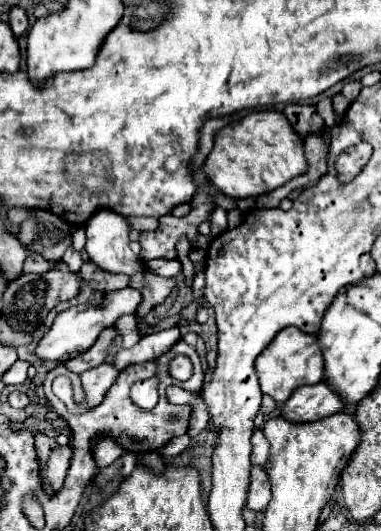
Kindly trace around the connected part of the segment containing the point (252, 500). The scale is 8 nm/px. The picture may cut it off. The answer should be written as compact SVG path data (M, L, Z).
M261 465L251 467L251 485L249 485L249 497L247 507L251 511L263 511L271 501L271 485L265 469Z

